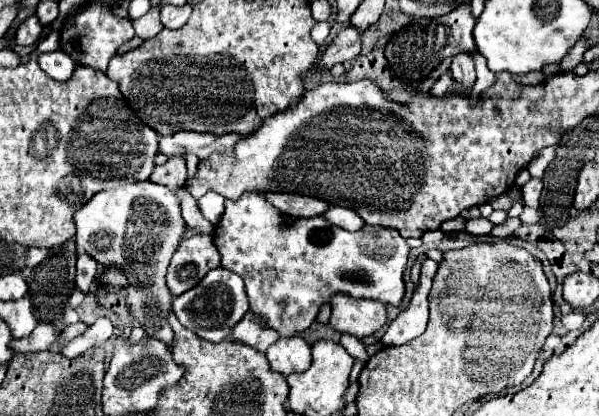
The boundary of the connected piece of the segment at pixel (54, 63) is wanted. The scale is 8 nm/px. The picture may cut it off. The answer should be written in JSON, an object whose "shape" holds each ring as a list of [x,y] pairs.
{"shape":[[[57,49],[53,53],[41,53],[39,67],[55,81],[67,81],[71,77],[71,73],[75,71],[75,63],[61,49]]]}

